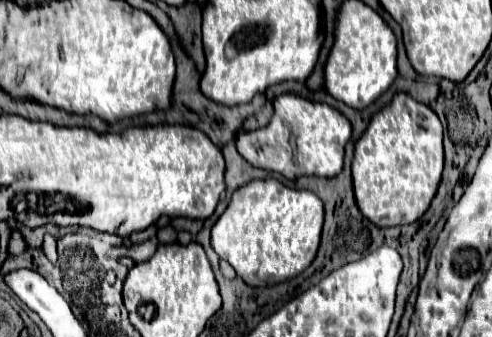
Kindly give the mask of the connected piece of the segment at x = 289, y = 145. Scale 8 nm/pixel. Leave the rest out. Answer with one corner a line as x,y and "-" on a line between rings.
284,93
274,99
274,117
270,119
270,123
262,129
256,129
250,133
246,133
246,131
238,133
236,149
250,165
266,169
266,171
282,173
288,179
296,179
300,175
336,177
342,171
344,149
346,149
346,143
350,141
350,137
352,137
352,125
340,111
336,111
334,107
330,107
326,103
314,103
314,101
302,99
294,93

